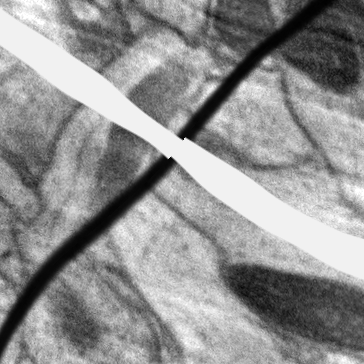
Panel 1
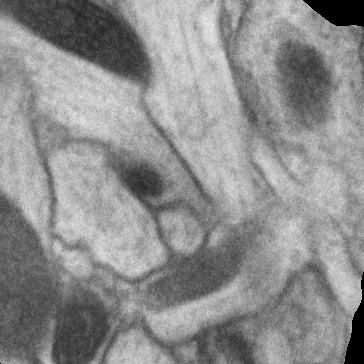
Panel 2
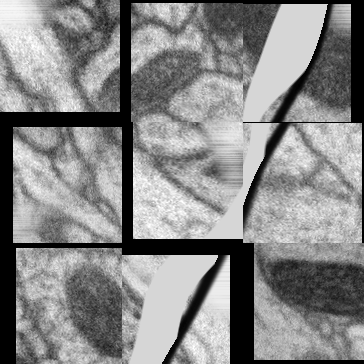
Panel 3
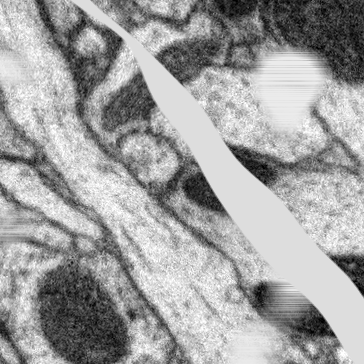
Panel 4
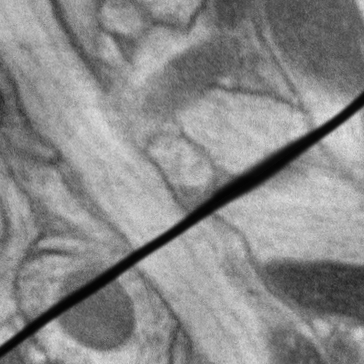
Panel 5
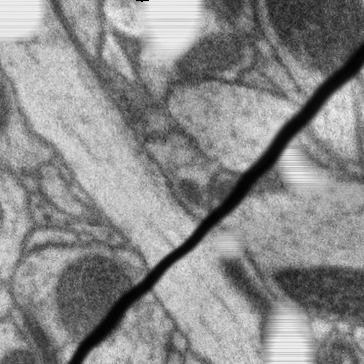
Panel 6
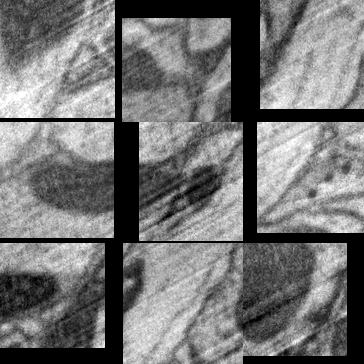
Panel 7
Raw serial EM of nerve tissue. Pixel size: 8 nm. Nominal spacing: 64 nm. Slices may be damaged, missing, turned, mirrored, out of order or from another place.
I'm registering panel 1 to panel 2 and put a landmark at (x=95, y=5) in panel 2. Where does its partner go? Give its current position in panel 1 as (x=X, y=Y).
(x=304, y=337)

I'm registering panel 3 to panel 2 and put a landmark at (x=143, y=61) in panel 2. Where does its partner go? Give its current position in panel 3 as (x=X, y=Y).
(x=264, y=277)

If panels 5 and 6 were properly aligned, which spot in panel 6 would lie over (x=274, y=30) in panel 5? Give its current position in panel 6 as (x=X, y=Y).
(x=277, y=30)

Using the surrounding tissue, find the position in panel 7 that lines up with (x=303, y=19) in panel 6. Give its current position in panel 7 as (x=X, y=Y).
(x=53, y=13)

